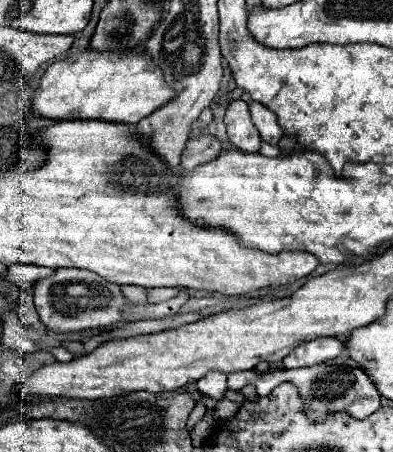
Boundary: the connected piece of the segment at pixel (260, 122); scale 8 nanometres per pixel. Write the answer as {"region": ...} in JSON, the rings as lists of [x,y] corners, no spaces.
{"region":[[[254,101],[250,103],[250,113],[252,113],[254,125],[258,127],[258,131],[262,135],[262,141],[266,141],[270,145],[278,145],[278,141],[282,137],[282,129],[276,121],[276,115],[270,109],[266,109],[264,105],[254,103]]]}

